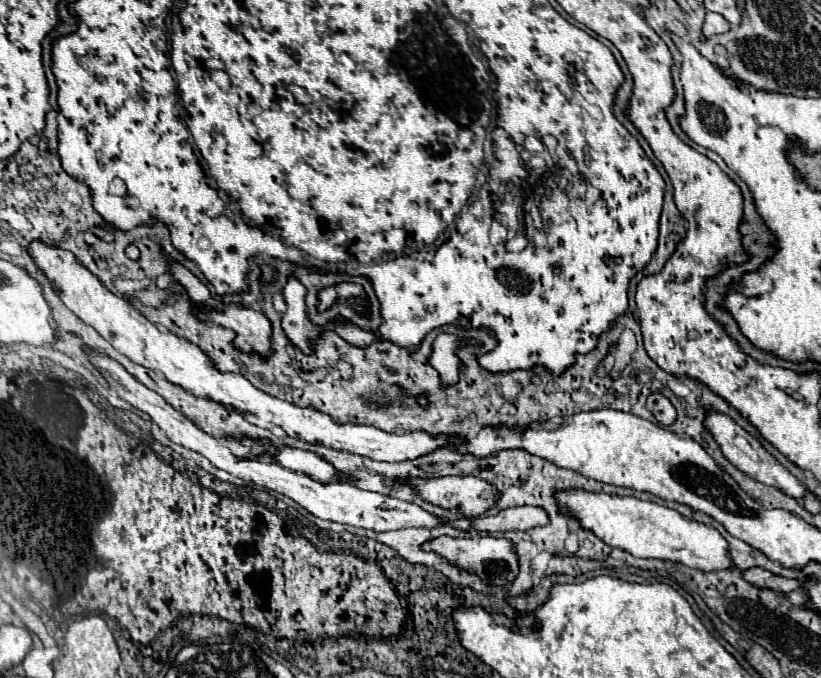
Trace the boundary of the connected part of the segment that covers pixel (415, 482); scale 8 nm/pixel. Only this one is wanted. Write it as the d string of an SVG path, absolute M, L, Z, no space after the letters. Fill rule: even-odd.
M465 475L465 477L437 477L437 479L397 479L399 485L409 485L413 489L415 495L419 495L423 501L427 503L433 503L433 505L439 505L443 509L449 509L449 511L457 511L465 517L479 517L483 515L485 511L489 511L491 507L495 507L495 503L499 501L499 491L495 489L495 485L491 485L489 481L485 479L479 479L479 477L471 477L471 475Z

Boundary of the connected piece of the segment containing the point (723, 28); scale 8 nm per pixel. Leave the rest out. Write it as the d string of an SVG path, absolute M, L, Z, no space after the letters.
M706 13L705 21L703 24L703 34L709 38L715 34L722 34L729 31L731 28L728 21L718 13Z

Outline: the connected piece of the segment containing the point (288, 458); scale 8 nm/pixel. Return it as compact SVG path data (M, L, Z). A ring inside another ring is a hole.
M283 447L279 453L275 453L279 465L291 469L291 471L301 471L305 475L311 475L313 479L319 479L321 483L337 479L337 471L333 469L331 463L323 461L319 455L303 451L303 449L291 449Z

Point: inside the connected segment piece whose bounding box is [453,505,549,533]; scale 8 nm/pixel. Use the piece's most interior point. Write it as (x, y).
(525, 517)

